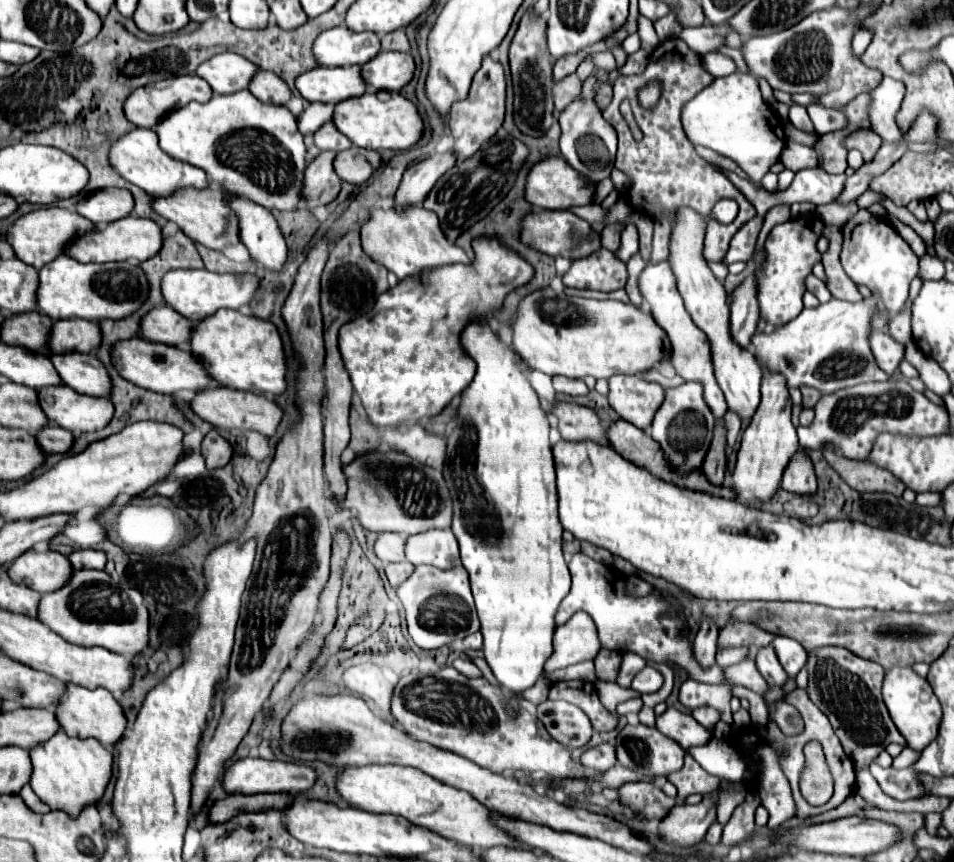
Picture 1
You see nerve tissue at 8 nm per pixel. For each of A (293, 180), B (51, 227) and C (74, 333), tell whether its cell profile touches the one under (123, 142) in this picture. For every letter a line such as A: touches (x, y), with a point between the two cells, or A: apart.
A: touches (181, 159)
B: apart
C: apart

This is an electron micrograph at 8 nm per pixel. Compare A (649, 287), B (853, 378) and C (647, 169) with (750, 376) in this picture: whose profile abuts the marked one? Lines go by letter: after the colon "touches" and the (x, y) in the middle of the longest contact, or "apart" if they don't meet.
A: touches (701, 331)
B: touches (756, 358)
C: touches (698, 214)

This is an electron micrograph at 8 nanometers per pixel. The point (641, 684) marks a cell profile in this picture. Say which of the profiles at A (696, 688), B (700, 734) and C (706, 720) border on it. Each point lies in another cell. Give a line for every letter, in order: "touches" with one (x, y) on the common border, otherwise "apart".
A: apart
B: apart
C: apart

